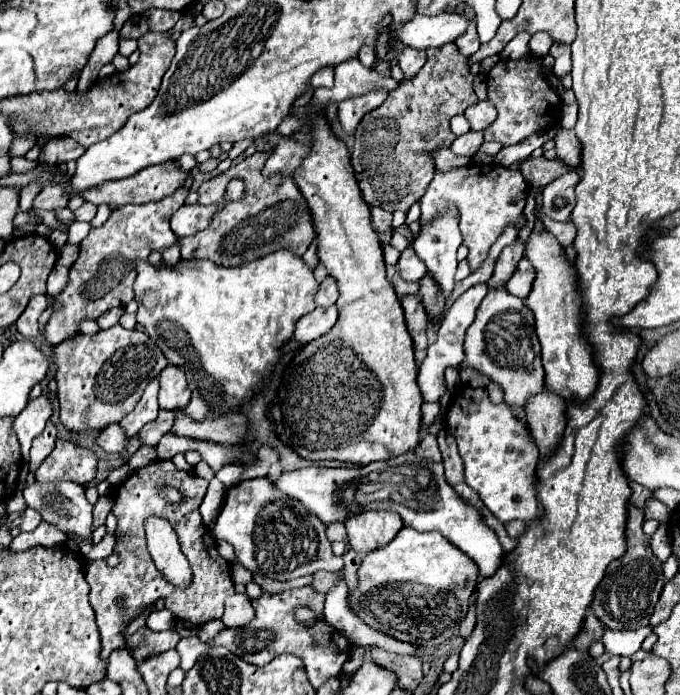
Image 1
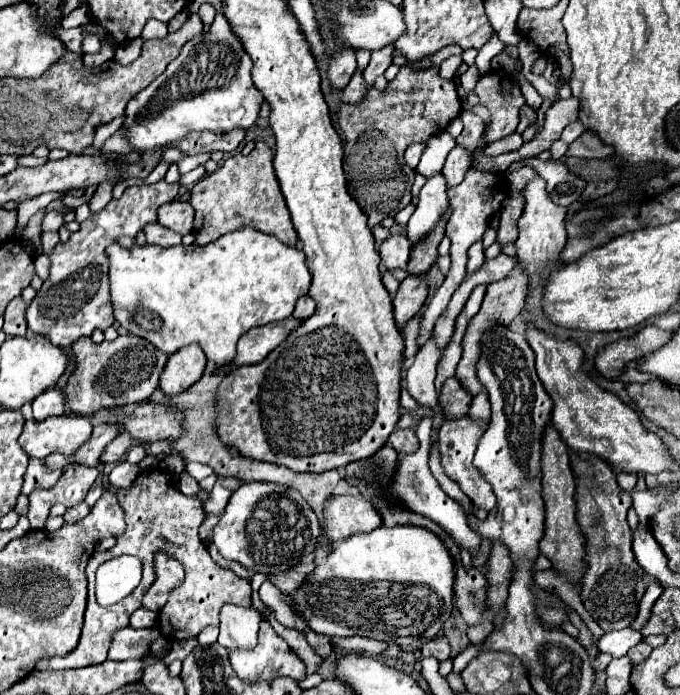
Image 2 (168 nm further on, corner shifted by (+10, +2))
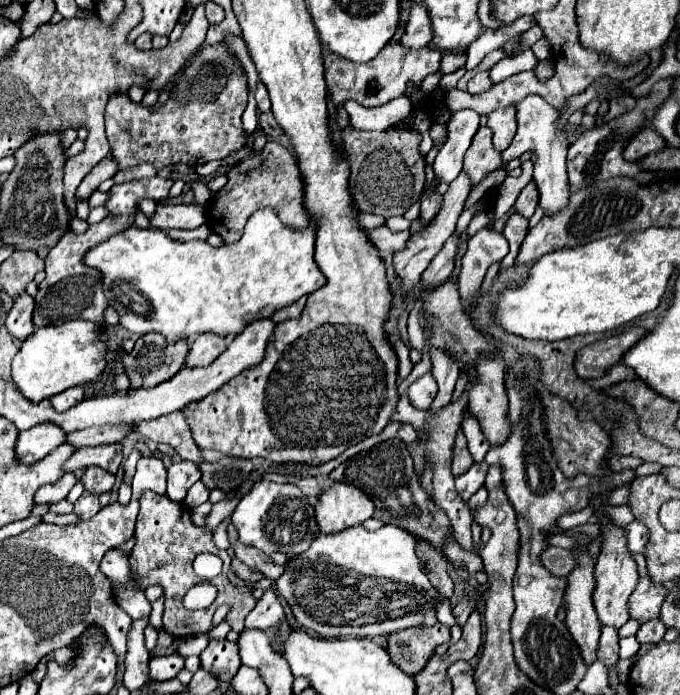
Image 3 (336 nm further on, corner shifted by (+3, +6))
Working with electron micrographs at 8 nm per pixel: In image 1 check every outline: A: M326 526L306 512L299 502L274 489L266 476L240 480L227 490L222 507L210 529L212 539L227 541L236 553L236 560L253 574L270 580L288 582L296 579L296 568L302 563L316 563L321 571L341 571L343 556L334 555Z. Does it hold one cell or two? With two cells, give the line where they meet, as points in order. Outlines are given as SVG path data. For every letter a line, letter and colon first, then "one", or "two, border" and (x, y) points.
A: one

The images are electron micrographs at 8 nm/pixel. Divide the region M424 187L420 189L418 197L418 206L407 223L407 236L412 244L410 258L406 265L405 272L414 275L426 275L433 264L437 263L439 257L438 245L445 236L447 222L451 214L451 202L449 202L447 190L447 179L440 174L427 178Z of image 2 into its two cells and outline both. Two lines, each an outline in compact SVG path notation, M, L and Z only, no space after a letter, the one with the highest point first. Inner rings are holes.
M440 174L427 178L420 189L418 206L407 223L407 236L411 244L420 242L430 231L433 231L451 208L447 190L447 179Z
M449 210L443 218L440 218L437 227L430 231L420 242L412 244L410 250L410 258L406 265L405 272L414 275L426 275L433 264L437 263L439 257L438 245L445 236L447 222L450 218L451 210Z

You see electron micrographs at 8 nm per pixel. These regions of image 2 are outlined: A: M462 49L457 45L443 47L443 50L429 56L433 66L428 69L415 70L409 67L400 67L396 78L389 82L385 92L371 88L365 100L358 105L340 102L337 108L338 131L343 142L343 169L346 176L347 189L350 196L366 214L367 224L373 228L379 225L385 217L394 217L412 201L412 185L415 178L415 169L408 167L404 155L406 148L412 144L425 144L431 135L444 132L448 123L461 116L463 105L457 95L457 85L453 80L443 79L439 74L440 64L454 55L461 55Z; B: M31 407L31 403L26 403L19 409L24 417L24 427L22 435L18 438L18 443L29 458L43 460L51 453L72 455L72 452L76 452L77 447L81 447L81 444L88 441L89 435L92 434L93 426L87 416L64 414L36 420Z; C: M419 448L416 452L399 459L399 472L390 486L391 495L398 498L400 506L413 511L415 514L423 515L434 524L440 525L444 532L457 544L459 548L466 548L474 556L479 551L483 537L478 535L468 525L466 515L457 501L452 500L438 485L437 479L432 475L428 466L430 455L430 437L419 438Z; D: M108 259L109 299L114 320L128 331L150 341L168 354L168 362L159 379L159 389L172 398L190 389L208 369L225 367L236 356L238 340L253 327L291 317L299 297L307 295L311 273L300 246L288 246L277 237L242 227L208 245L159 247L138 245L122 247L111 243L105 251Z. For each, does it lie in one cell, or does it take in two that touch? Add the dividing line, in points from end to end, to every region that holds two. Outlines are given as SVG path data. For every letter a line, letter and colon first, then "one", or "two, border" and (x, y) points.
A: one
B: one
C: one
D: two, border (169, 356), (185, 344), (196, 342), (203, 350), (208, 368)

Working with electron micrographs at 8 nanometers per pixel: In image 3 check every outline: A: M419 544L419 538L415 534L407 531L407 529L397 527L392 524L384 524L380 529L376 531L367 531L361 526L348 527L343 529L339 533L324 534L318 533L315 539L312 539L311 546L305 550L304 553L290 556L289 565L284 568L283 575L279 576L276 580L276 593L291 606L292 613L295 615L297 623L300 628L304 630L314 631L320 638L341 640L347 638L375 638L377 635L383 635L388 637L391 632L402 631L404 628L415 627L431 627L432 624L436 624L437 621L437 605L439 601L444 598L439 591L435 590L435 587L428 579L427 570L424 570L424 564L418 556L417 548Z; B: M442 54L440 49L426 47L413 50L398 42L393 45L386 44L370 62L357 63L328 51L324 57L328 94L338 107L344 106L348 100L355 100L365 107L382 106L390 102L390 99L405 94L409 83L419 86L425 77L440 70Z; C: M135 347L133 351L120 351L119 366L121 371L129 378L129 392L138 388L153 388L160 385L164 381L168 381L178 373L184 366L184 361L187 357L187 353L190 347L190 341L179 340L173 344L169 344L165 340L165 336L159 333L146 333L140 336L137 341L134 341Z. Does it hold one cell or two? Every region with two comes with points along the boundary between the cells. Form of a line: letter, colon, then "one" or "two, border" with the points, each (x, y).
A: one
B: one
C: one

